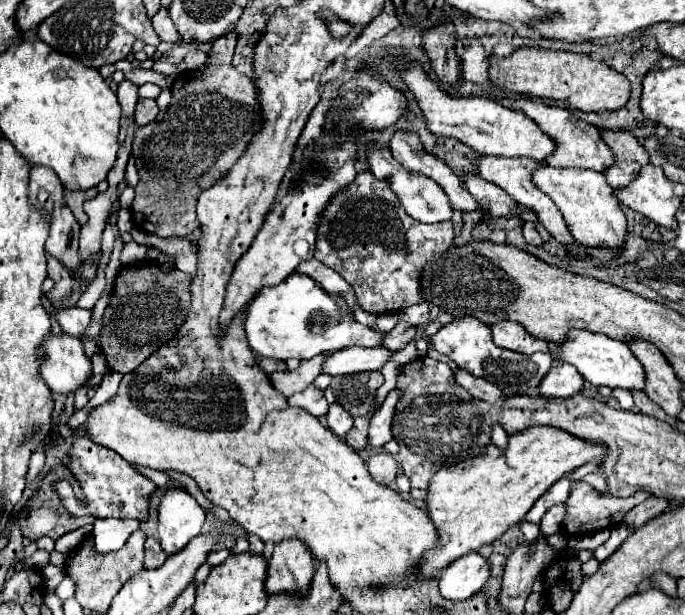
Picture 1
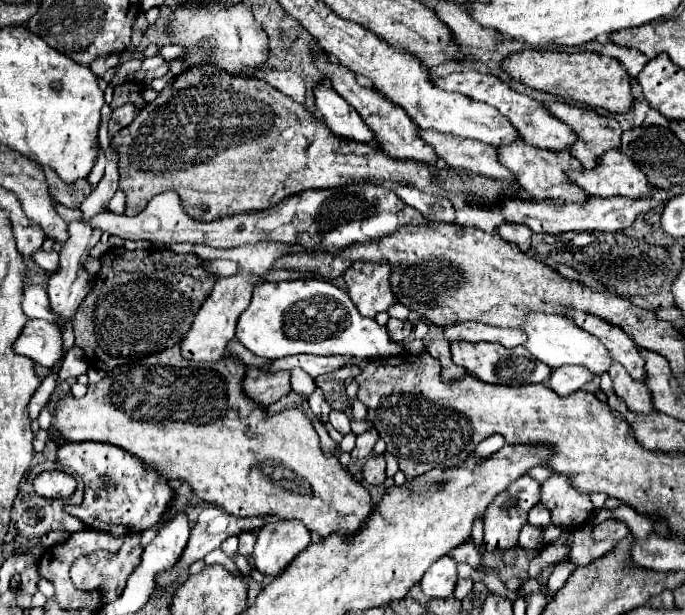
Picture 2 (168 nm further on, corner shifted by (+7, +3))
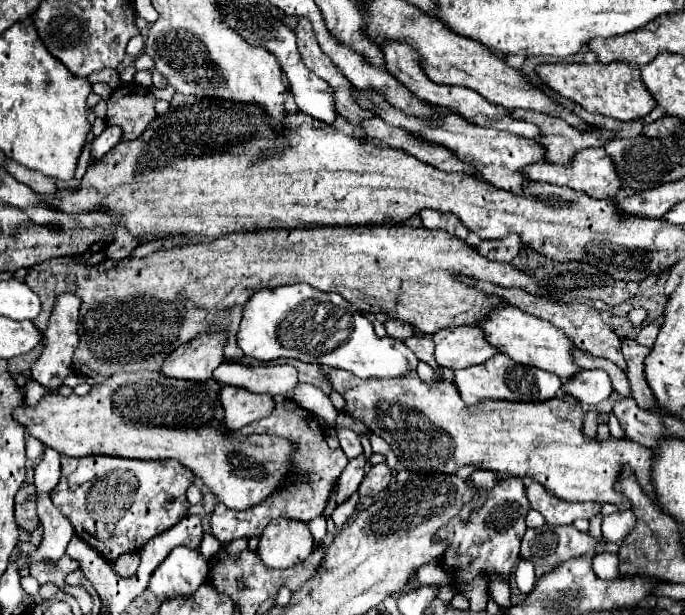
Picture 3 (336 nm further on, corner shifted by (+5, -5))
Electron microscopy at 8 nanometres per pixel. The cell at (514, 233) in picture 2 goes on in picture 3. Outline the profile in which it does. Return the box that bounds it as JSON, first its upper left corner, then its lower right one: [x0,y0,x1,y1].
[479,234,521,262]

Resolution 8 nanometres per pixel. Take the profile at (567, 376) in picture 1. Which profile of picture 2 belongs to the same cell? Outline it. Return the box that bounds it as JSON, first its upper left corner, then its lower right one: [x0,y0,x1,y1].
[549,366,595,396]

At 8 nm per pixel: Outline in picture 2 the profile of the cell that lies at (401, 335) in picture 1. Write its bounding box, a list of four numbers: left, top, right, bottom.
[387,318,413,342]

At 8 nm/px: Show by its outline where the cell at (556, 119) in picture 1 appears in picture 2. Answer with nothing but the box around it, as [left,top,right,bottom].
[431,70,575,150]

